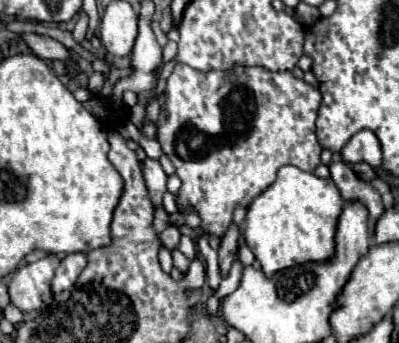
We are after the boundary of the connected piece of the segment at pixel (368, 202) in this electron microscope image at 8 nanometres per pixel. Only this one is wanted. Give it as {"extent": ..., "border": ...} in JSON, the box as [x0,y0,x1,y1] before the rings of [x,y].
{"extent":[331,161,383,239],"border":[[[343,161],[331,163],[331,179],[335,181],[335,185],[339,187],[341,195],[345,201],[359,201],[367,207],[369,211],[369,237],[373,239],[373,231],[375,231],[375,223],[377,219],[383,215],[383,203],[381,203],[381,195],[377,189],[373,189],[373,185],[369,181],[359,179],[349,165],[345,165]]]}

